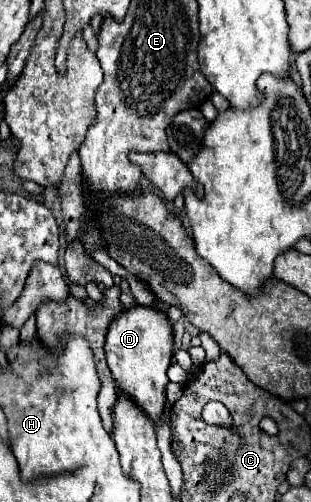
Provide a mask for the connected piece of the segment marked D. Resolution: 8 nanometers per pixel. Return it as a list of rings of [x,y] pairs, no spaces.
[[[137,304],[131,310],[123,310],[123,316],[117,316],[117,320],[109,326],[105,356],[119,392],[131,398],[153,424],[159,424],[165,418],[165,392],[169,384],[167,368],[173,358],[173,334],[167,316],[157,306]]]

